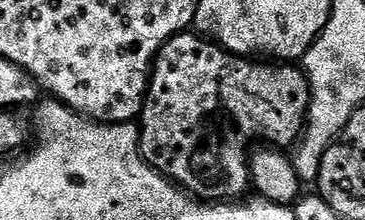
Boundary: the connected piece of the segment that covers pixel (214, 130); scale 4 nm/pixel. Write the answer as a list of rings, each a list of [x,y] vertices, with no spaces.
[[[197,33],[173,35],[154,59],[150,86],[142,103],[138,148],[150,167],[155,167],[170,182],[199,200],[238,201],[252,187],[248,154],[250,139],[263,139],[266,142],[263,144],[278,149],[293,148],[304,134],[309,109],[310,81],[301,66],[233,55]]]

